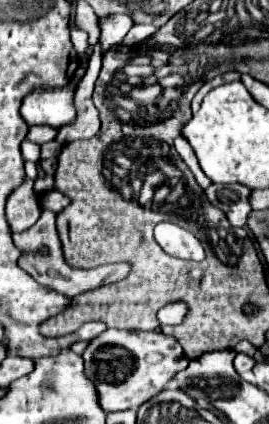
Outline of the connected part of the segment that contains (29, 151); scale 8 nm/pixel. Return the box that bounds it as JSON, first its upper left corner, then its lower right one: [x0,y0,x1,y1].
[21,140,39,162]

